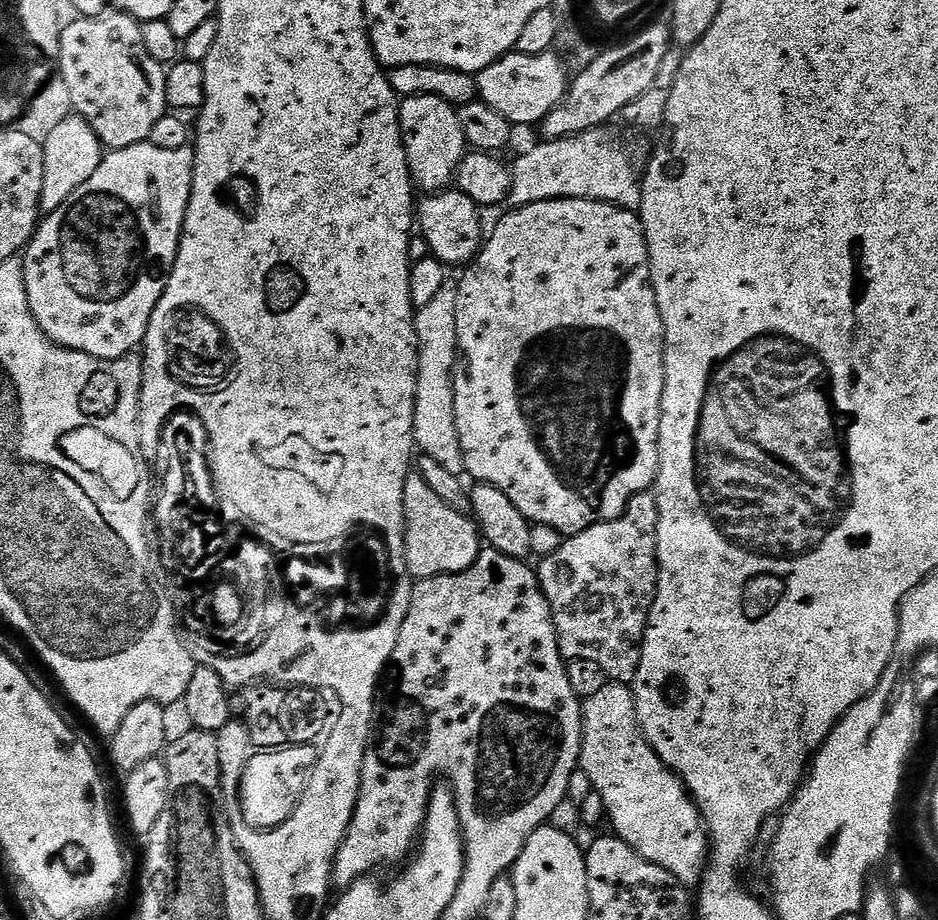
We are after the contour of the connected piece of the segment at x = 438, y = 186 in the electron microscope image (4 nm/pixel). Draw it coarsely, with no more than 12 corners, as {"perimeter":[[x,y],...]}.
{"perimeter":[[437,96],[399,101],[412,183],[445,191],[466,155],[460,113]]}

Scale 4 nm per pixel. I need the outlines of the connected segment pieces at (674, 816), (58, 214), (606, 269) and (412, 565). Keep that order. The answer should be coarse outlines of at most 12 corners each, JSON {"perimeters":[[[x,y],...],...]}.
{"perimeters":[[[636,694],[583,701],[581,773],[611,831],[677,882],[710,860],[684,781],[648,745]],[[195,147],[109,151],[22,253],[60,348],[143,345]],[[543,200],[458,294],[462,468],[532,524],[660,469],[635,211]],[[419,474],[404,487],[404,557],[413,581],[480,557],[475,519]]]}

